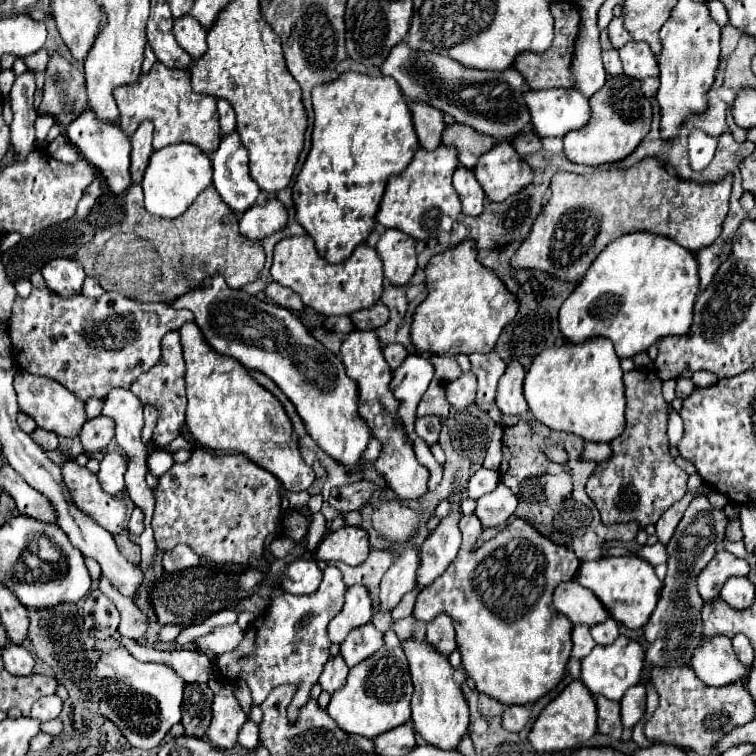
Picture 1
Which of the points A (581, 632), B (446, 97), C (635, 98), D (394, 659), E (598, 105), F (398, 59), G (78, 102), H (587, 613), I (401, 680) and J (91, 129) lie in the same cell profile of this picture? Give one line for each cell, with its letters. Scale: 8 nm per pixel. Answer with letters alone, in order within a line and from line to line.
A
B F
C E
D I
G
H
J

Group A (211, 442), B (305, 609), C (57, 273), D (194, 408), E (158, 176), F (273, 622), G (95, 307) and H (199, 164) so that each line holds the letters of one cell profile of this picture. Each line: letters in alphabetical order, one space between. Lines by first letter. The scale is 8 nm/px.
A D
B F
C
E H
G

